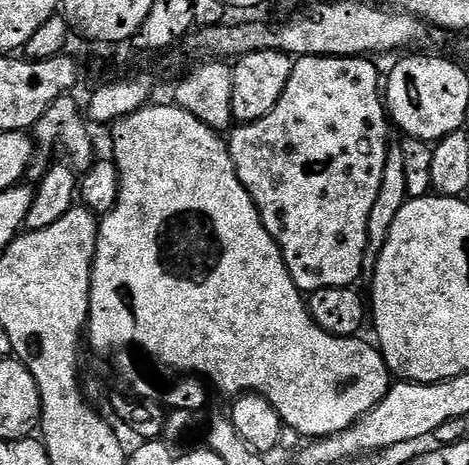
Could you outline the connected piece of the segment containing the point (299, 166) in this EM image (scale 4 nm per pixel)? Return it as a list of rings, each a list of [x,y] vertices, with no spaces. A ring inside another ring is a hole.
[[[367,56],[298,59],[291,67],[289,84],[285,84],[285,92],[281,96],[281,100],[277,100],[273,112],[269,112],[269,116],[265,116],[256,122],[245,122],[236,125],[229,134],[229,149],[237,176],[243,187],[249,192],[253,204],[258,208],[259,215],[269,232],[269,236],[273,236],[273,240],[279,245],[289,276],[295,287],[301,292],[310,292],[321,288],[337,288],[338,286],[354,287],[356,285],[355,281],[361,278],[363,274],[363,257],[367,247],[369,212],[373,212],[373,204],[377,204],[377,192],[381,188],[389,149],[389,141],[387,142],[389,114],[385,109],[384,95],[381,93],[379,70],[371,62],[374,61]]]

